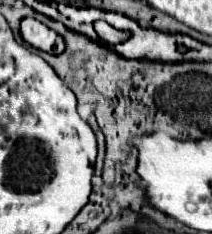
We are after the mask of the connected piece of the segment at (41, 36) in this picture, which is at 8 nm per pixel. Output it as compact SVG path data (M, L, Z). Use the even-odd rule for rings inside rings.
M24 18L20 24L20 32L22 32L22 38L36 50L42 50L42 52L62 52L64 50L62 36L34 18Z

